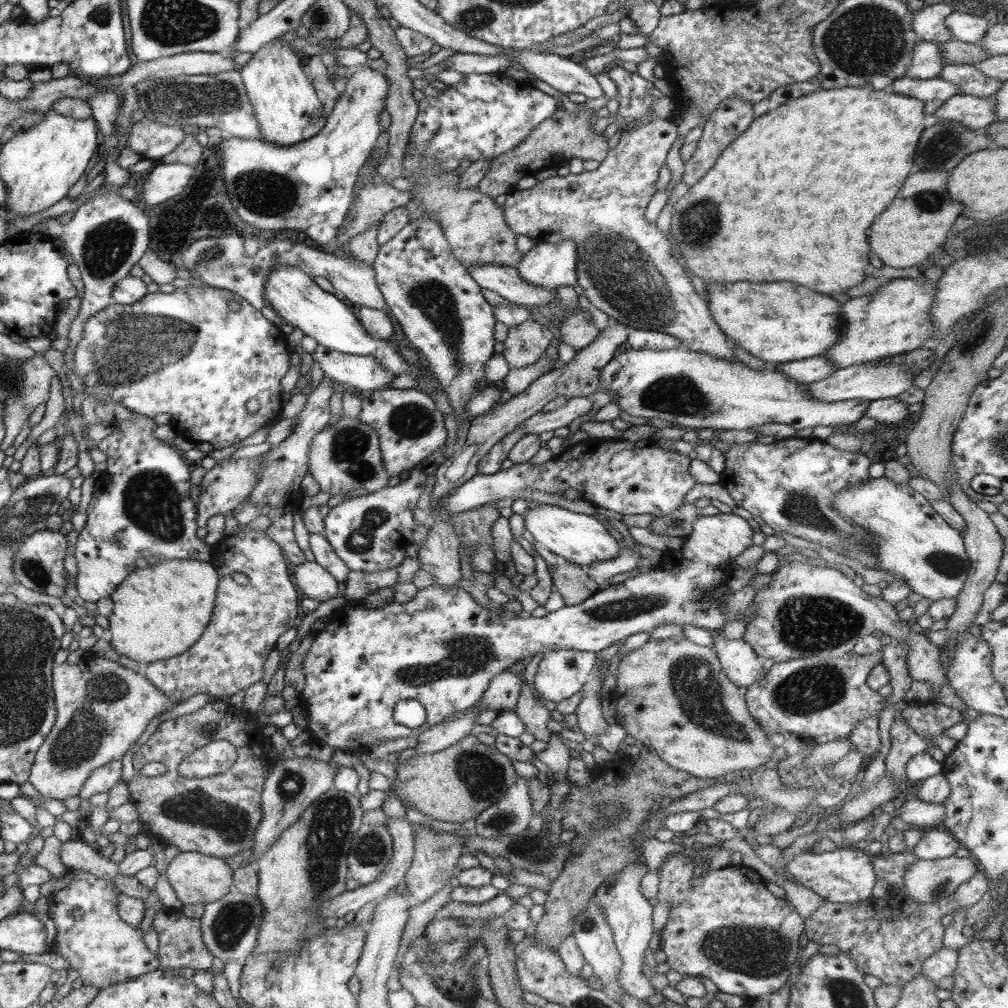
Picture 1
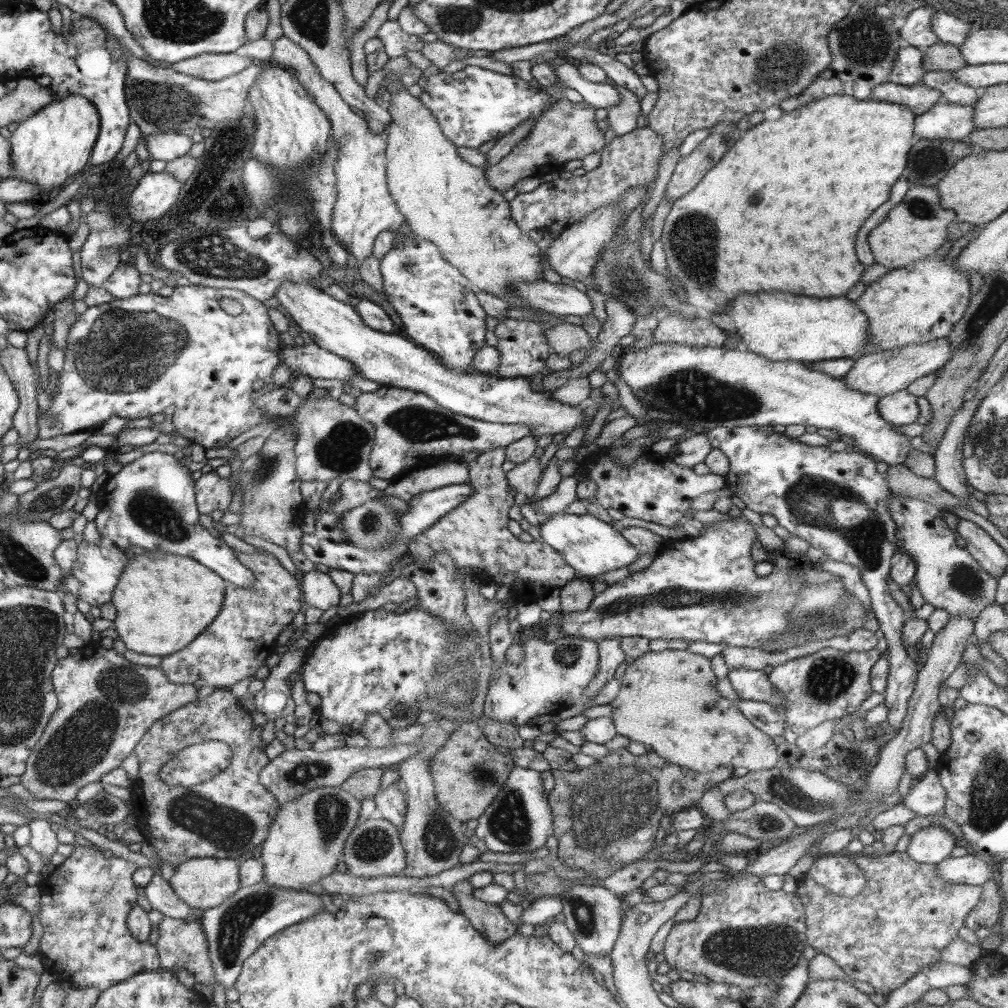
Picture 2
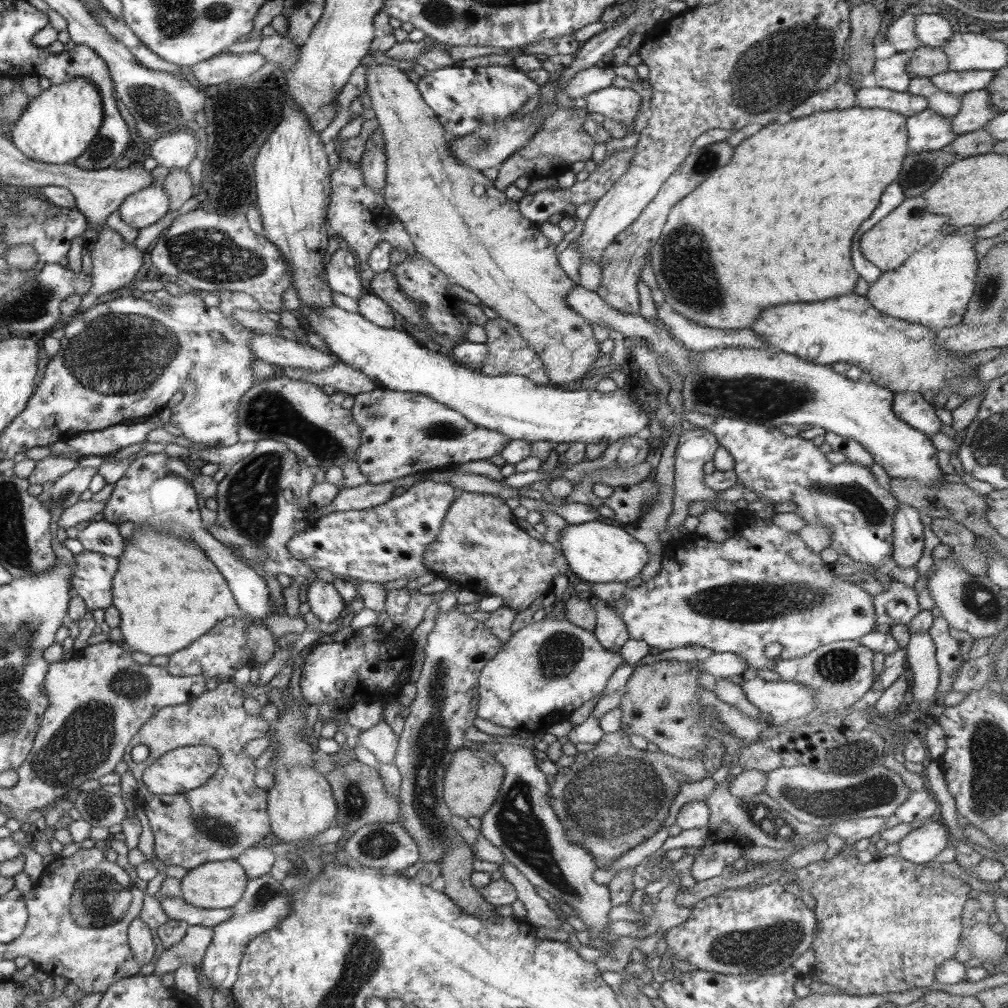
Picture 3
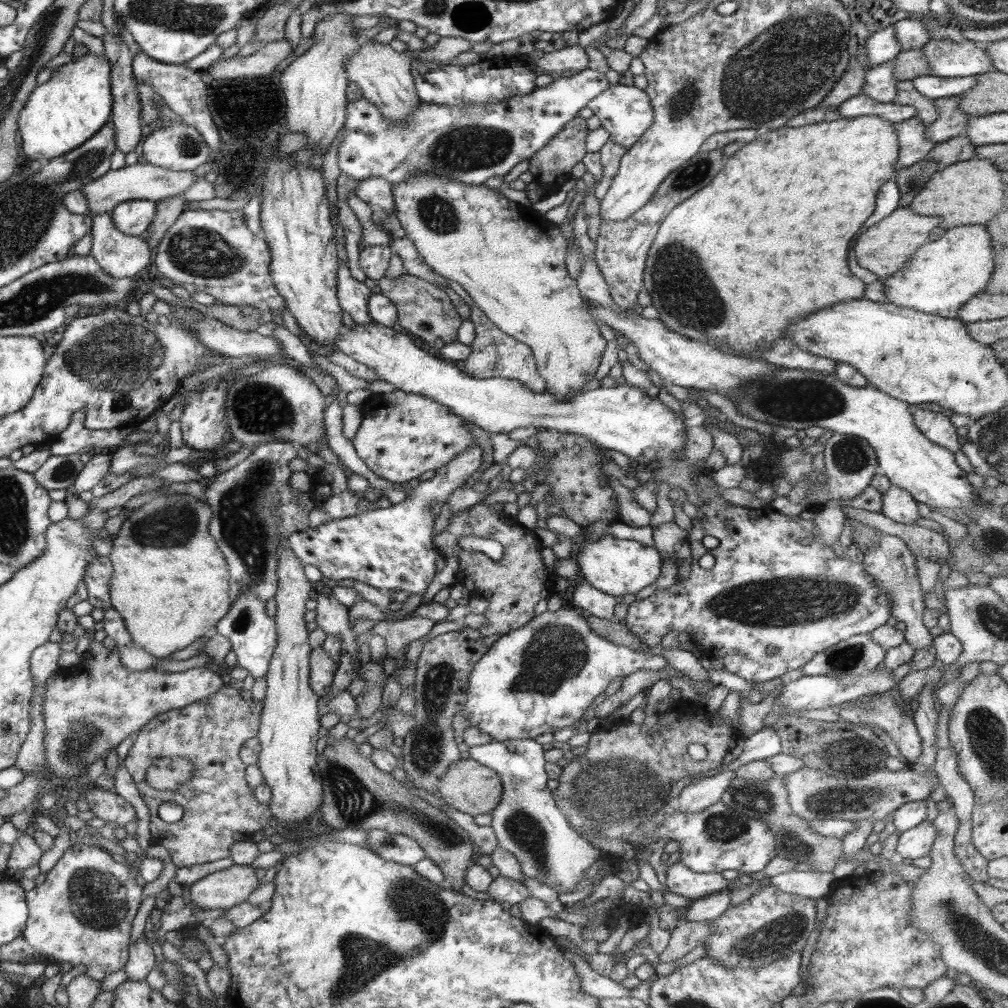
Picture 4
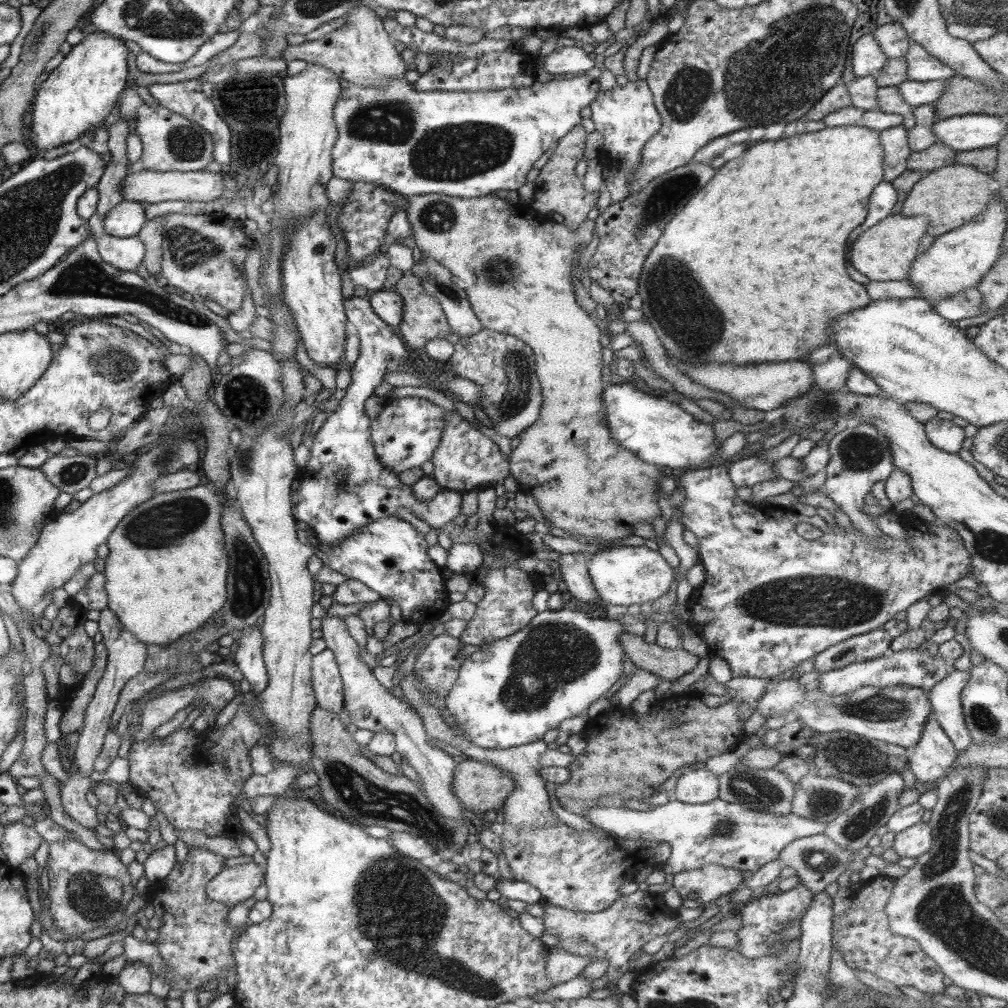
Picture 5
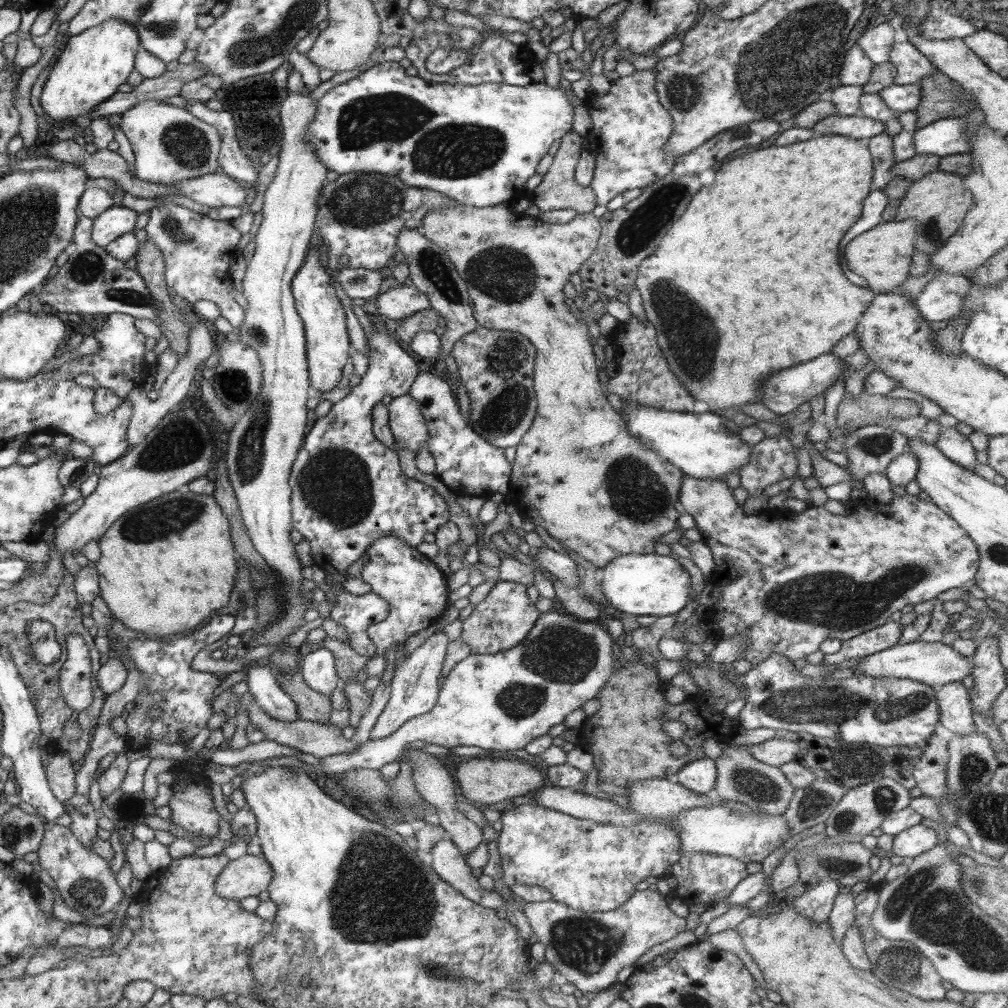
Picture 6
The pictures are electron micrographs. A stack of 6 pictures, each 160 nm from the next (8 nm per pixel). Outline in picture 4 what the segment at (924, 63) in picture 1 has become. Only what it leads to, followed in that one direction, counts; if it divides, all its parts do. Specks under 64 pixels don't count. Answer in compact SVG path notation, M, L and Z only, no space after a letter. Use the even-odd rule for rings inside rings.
M890 62L878 64L864 74L863 92L880 102L892 102L897 97L897 80L894 66Z

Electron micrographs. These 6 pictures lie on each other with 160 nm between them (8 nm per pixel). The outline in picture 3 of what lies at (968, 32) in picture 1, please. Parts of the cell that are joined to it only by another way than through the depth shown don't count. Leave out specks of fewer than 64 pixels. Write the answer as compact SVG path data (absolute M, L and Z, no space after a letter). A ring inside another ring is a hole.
M935 12L934 14L924 13L916 16L914 34L920 40L921 45L940 48L950 41L950 37L954 33L950 22Z

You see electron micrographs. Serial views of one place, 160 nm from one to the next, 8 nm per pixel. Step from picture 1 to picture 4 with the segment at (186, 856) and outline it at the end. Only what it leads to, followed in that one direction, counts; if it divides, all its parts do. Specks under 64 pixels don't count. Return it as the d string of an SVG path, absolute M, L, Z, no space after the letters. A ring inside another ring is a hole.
M232 865L193 883L189 892L191 901L199 908L229 909L246 901L258 885L259 880L254 867Z

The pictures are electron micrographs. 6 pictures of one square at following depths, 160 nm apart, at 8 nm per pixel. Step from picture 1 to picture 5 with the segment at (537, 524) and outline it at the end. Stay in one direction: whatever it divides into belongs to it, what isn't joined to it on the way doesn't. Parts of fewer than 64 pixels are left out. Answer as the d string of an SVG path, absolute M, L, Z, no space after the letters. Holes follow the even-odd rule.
M620 546L594 554L588 572L603 603L641 606L644 602L660 600L668 594L675 581L675 570L656 550L644 546Z

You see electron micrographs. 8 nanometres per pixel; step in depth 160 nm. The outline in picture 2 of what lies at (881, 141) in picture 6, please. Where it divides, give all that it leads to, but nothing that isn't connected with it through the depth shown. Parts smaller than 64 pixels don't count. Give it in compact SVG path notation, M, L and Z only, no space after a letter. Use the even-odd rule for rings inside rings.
M940 98L930 110L915 118L914 132L924 140L966 140L975 131L973 105L962 106Z

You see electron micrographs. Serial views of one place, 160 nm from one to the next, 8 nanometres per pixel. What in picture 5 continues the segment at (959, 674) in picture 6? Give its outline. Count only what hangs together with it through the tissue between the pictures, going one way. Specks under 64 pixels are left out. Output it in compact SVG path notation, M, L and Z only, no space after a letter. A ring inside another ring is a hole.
M901 650L900 652L889 651L880 658L866 660L845 666L844 668L829 670L820 673L817 689L828 696L842 696L847 692L858 690L863 686L875 686L876 688L908 686L918 687L926 690L931 689L937 682L940 682L948 673L955 670L952 664L946 664L943 656L939 654L932 657L926 651Z

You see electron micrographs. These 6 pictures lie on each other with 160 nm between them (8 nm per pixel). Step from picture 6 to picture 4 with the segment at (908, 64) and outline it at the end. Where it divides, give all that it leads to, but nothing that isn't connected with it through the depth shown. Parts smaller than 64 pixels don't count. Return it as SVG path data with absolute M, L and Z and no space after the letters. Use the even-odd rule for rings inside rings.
M967 39L962 42L930 40L922 50L930 66L930 76L964 78L993 70L993 60L986 55L986 50Z

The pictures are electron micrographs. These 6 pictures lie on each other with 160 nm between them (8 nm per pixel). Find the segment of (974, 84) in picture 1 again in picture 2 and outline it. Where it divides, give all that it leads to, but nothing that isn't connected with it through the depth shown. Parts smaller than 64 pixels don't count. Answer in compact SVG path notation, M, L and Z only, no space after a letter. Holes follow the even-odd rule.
M932 71L924 75L922 84L939 90L948 102L961 104L962 106L974 105L980 98L980 90L968 87L962 82L958 82L952 73L942 71Z

